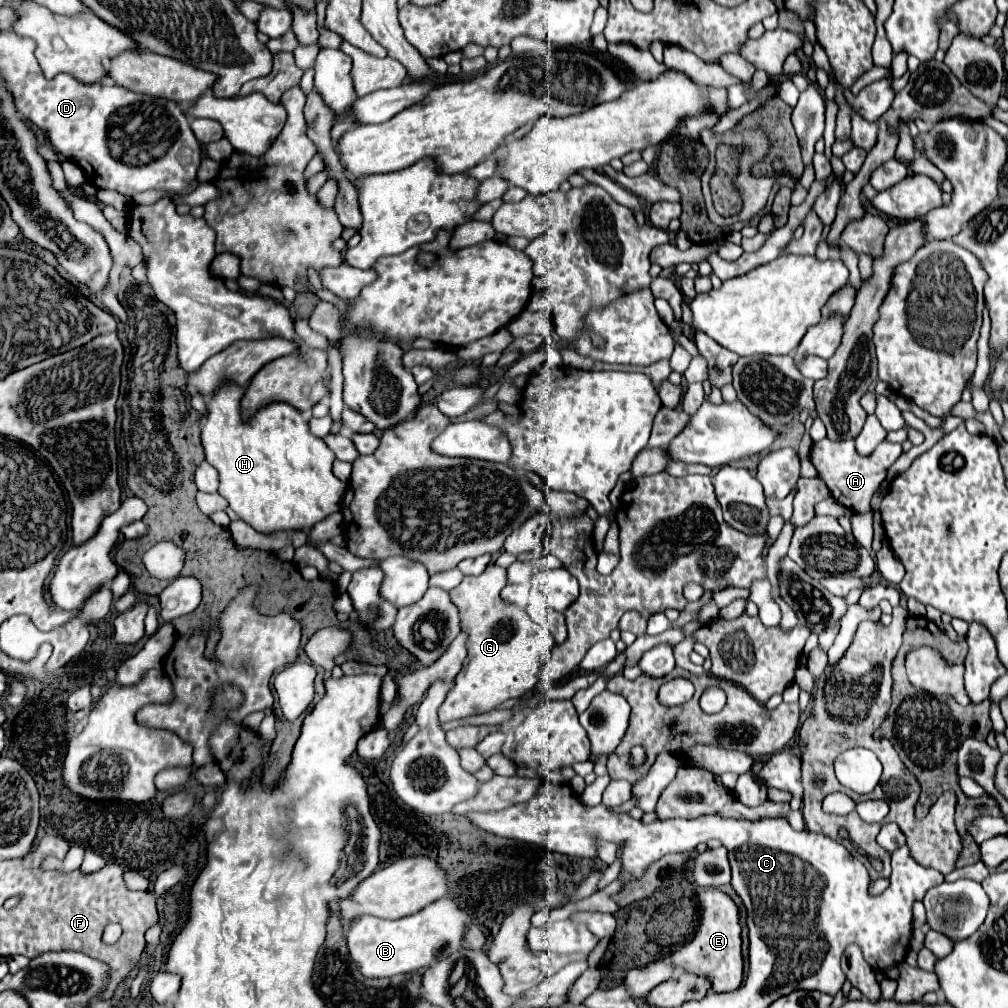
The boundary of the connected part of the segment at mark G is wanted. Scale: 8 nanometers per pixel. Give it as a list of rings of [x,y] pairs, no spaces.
[[[490,564],[480,576],[466,576],[448,594],[452,604],[460,610],[462,630],[468,634],[466,640],[466,660],[462,672],[456,676],[454,688],[446,694],[438,710],[440,722],[458,720],[464,716],[490,712],[500,702],[510,698],[520,698],[540,678],[540,668],[546,656],[550,656],[554,646],[554,636],[550,630],[532,622],[530,616],[520,606],[504,606],[500,596],[506,586],[506,570]]]

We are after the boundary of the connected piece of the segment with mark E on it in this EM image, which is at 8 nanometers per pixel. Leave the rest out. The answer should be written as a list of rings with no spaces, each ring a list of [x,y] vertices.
[[[704,888],[698,892],[698,928],[690,942],[682,944],[678,950],[670,952],[672,966],[688,974],[704,974],[712,982],[710,992],[732,992],[744,980],[744,960],[742,960],[742,940],[738,924],[738,908],[718,888]]]

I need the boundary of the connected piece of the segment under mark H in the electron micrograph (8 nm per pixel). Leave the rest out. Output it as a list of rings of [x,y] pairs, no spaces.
[[[224,384],[208,402],[208,416],[202,422],[202,444],[206,450],[206,460],[220,472],[218,494],[228,500],[236,516],[248,522],[260,534],[274,532],[294,532],[312,530],[312,526],[324,520],[328,514],[340,510],[344,498],[344,482],[332,474],[332,462],[336,456],[332,450],[308,430],[308,418],[292,408],[290,404],[268,404],[250,422],[240,418],[240,400],[244,388],[234,384]]]

